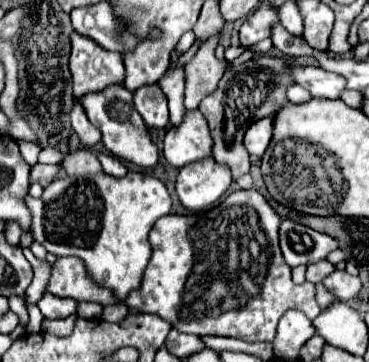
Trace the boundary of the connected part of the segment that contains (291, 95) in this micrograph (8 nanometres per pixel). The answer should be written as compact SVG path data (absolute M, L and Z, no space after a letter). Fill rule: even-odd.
M290 86L290 88L286 90L286 100L288 100L288 102L300 104L300 102L306 102L306 100L310 100L310 98L312 98L310 92L308 92L306 88L302 88L302 86Z

